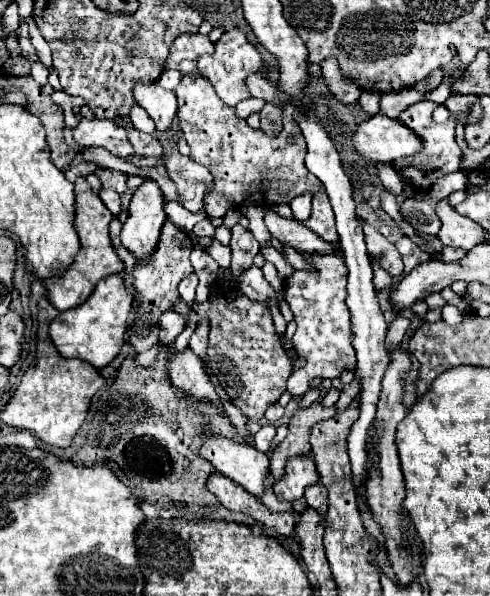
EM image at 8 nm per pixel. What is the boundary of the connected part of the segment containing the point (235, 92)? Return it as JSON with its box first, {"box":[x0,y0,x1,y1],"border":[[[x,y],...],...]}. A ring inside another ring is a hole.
{"box":[198,28,268,106],"border":[[[238,28],[224,32],[224,36],[216,42],[216,50],[214,54],[204,54],[198,58],[198,70],[202,76],[206,76],[214,90],[220,92],[220,98],[224,104],[228,106],[236,106],[240,100],[250,98],[250,92],[246,88],[246,76],[252,72],[264,72],[264,76],[268,74],[264,70],[264,60],[260,56],[260,52],[248,42],[246,34]]]}

